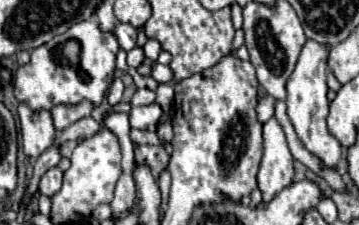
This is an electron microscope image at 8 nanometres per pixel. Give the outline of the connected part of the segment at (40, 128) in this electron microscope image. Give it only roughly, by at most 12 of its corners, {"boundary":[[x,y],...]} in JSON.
{"boundary":[[18,106],[24,154],[38,158],[56,128],[48,110]]}

